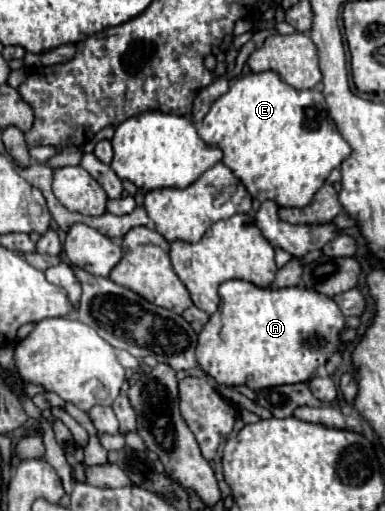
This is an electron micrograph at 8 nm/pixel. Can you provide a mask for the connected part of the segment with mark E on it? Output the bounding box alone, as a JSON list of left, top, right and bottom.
[198,71,352,207]

